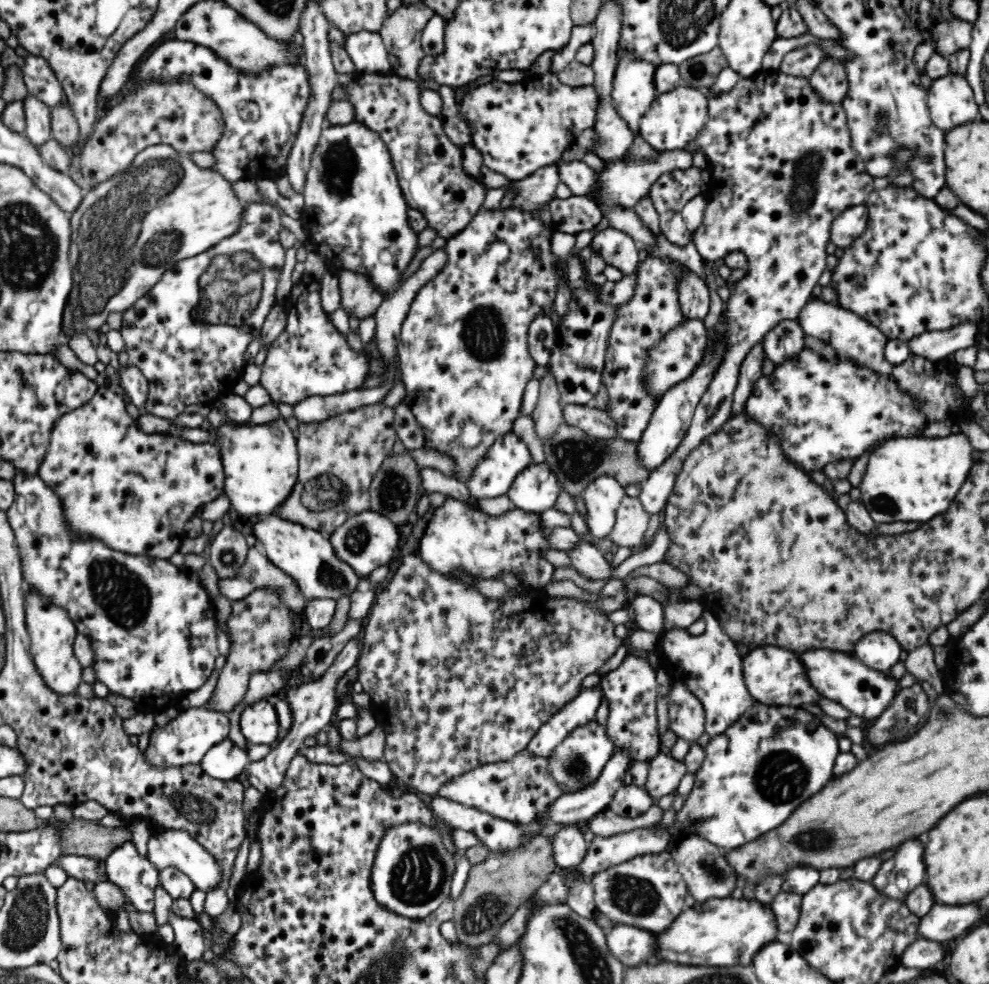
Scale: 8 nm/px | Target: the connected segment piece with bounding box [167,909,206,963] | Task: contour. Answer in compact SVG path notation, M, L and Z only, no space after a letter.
M168 911L167 922L175 932L174 944L178 952L189 963L195 960L202 960L206 952L206 943L200 931L200 925L196 919L182 918L173 912Z

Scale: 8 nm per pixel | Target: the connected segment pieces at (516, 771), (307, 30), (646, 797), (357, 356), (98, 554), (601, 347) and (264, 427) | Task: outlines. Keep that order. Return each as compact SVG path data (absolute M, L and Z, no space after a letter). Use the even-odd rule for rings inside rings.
M518 752L510 762L486 764L450 780L440 788L438 795L501 820L530 823L542 815L563 793L561 786L557 786L548 775L548 762L548 757L531 757L524 752Z
M307 1L306 8L300 19L299 38L303 41L305 55L303 58L306 70L309 72L311 97L302 117L297 139L290 149L289 163L287 164L287 177L294 189L294 194L303 194L306 188L306 175L312 166L312 155L319 141L322 129L327 125L326 115L332 102L332 90L336 86L338 72L333 65L332 52L330 50L329 30L331 24L326 19L318 3Z
M633 783L630 786L622 785L614 797L609 809L621 818L644 816L660 800L652 799L646 790L638 788Z
M307 277L299 281L293 286L282 306L287 313L288 324L280 336L269 344L259 381L259 384L269 393L271 401L294 407L310 396L332 396L346 394L352 390L362 390L364 381L370 376L370 356L365 345L359 350L353 349L348 343L347 336L336 329L330 314L322 307L319 281Z
M16 468L16 474L12 478L14 485L14 502L8 510L5 510L10 526L14 530L15 543L19 546L21 554L22 568L24 580L35 588L37 592L47 596L51 602L65 608L70 618L76 625L77 632L86 635L91 642L95 657L93 669L95 670L96 680L108 687L110 693L122 694L126 698L130 698L139 706L143 704L153 704L159 709L164 708L165 701L170 695L183 695L192 690L198 690L204 684L215 668L216 658L220 655L218 652L218 643L216 641L217 620L216 613L212 610L213 601L208 593L200 586L197 575L190 571L174 566L169 560L154 560L148 555L132 556L120 553L118 551L106 548L102 542L95 542L90 538L79 538L68 529L68 523L64 521L62 515L62 505L58 501L58 497L54 495L54 491L44 483L38 474L28 474L19 468Z
M576 290L567 315L555 328L556 342L548 364L549 370L556 381L563 407L595 404L601 385L607 337L615 320L614 307L599 304L595 294L589 290Z
M282 416L264 424L226 424L220 425L216 435L222 437L221 456L226 475L225 493L231 500L231 506L236 512L244 516L256 514L258 516L271 515L284 501L293 493L292 489L297 483L299 475L299 452L297 451L297 440L292 433L286 419Z

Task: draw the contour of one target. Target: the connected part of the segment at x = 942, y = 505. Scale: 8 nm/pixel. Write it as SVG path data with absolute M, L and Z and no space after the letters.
M969 430L944 437L896 437L883 441L872 451L859 484L860 499L870 516L878 523L920 522L946 512L972 462L972 440Z

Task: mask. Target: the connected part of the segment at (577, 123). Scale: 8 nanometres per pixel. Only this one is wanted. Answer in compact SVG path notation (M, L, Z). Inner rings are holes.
M552 71L544 73L544 90L540 90L540 104L538 108L538 82L508 83L495 78L489 83L473 88L465 94L460 114L471 128L471 142L483 156L483 164L504 174L512 181L524 180L539 168L559 162L562 152L580 137L580 132L593 128L596 122L596 108L598 108L598 93L592 85L568 86Z

